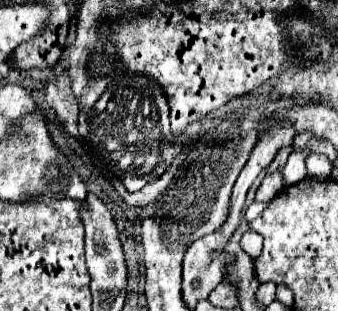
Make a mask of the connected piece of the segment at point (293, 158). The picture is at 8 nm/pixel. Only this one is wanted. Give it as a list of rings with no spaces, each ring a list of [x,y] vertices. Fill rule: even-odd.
[[[305,148],[291,152],[291,156],[289,156],[287,164],[285,164],[285,170],[283,170],[283,184],[285,186],[293,186],[293,184],[301,182],[307,176],[305,162],[303,162],[305,154],[309,154]]]

